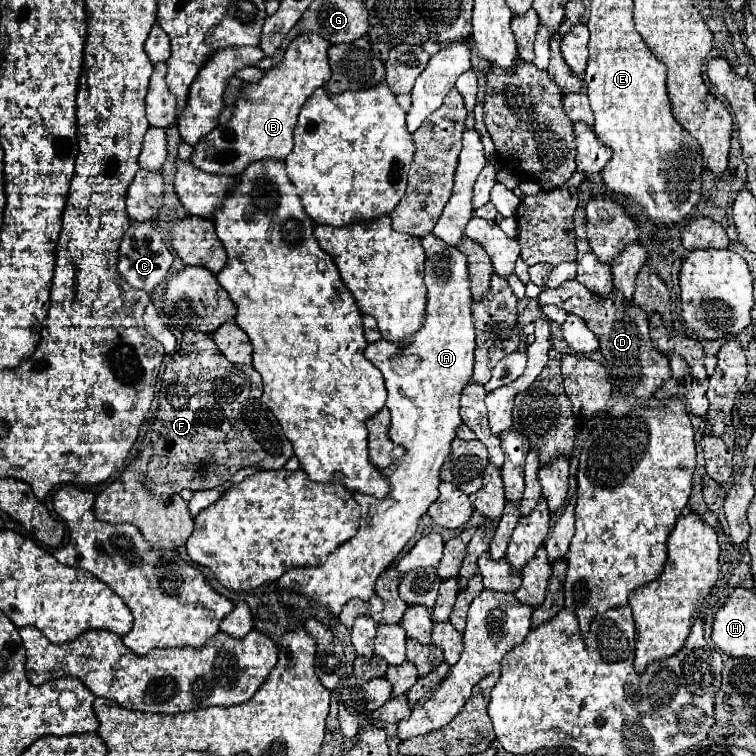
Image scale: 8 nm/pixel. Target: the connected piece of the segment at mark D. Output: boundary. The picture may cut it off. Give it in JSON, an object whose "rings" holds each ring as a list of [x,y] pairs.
{"rings":[[[568,280],[560,288],[544,288],[542,294],[538,296],[538,304],[540,306],[556,304],[558,308],[564,308],[566,312],[578,314],[586,322],[586,326],[600,340],[600,352],[606,358],[608,374],[620,396],[630,396],[640,402],[648,402],[662,388],[662,384],[670,380],[672,370],[670,370],[668,358],[656,352],[650,340],[646,312],[640,308],[634,308],[632,304],[626,304],[618,290],[612,290],[612,294],[606,300],[602,300],[600,296],[580,286],[580,282]]]}

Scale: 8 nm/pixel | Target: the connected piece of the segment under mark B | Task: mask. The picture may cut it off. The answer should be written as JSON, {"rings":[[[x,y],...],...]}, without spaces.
{"rings":[[[316,32],[294,38],[278,66],[268,70],[260,82],[242,88],[232,118],[198,142],[190,162],[204,172],[240,176],[254,162],[268,158],[284,160],[294,148],[294,126],[306,98],[330,80],[328,46],[330,44]]]}

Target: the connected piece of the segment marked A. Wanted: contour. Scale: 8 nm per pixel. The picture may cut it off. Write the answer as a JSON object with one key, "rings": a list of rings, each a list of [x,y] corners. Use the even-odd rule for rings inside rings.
{"rings":[[[432,232],[428,236],[422,236],[422,246],[426,250],[426,276],[424,284],[428,288],[428,312],[426,312],[426,322],[420,332],[414,336],[408,336],[398,342],[370,342],[368,348],[364,350],[364,356],[382,372],[386,390],[388,390],[388,400],[386,406],[392,414],[390,418],[390,440],[394,444],[406,446],[404,458],[396,460],[388,468],[382,470],[392,482],[392,488],[386,498],[376,500],[372,496],[364,494],[354,494],[360,506],[360,528],[354,538],[338,546],[324,566],[316,568],[294,568],[288,570],[278,582],[276,588],[286,588],[294,590],[306,598],[316,600],[322,604],[328,612],[334,616],[340,614],[342,606],[352,600],[370,600],[374,596],[374,582],[376,578],[394,562],[394,558],[400,554],[400,550],[406,546],[406,542],[416,534],[418,520],[420,516],[430,508],[430,504],[438,496],[438,484],[440,484],[440,466],[444,464],[446,456],[450,454],[450,442],[456,438],[456,428],[462,424],[462,418],[458,414],[460,410],[460,392],[472,378],[472,362],[474,362],[474,322],[472,322],[472,290],[470,290],[470,276],[468,276],[468,266],[466,266],[466,256],[454,248],[444,244],[444,240],[436,238]],[[410,356],[418,356],[418,362],[410,362]]]}

